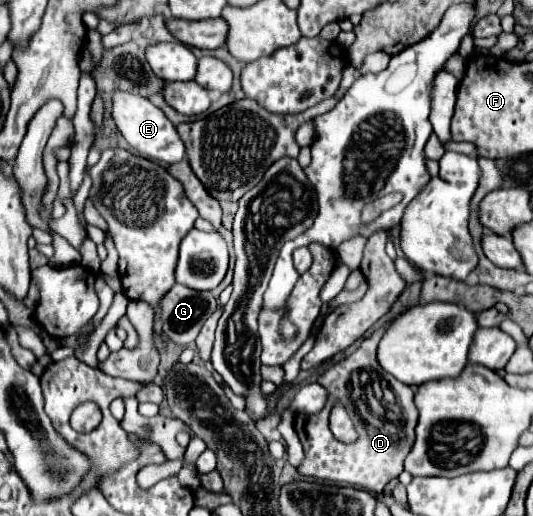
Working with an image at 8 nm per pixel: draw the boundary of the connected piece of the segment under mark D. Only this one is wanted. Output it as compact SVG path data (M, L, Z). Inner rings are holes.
M394 319L386 321L368 339L364 339L362 345L350 357L332 365L324 375L318 377L318 383L328 391L326 407L316 415L308 415L308 413L298 415L294 421L294 429L306 453L306 459L298 469L302 475L330 481L336 486L356 487L380 493L392 479L396 479L402 473L404 459L414 443L418 407L414 403L412 387L388 375L380 367L376 357L378 343L392 321ZM336 401L344 403L358 429L360 437L356 443L350 445L340 443L338 439L334 439L334 435L328 429L328 417Z

